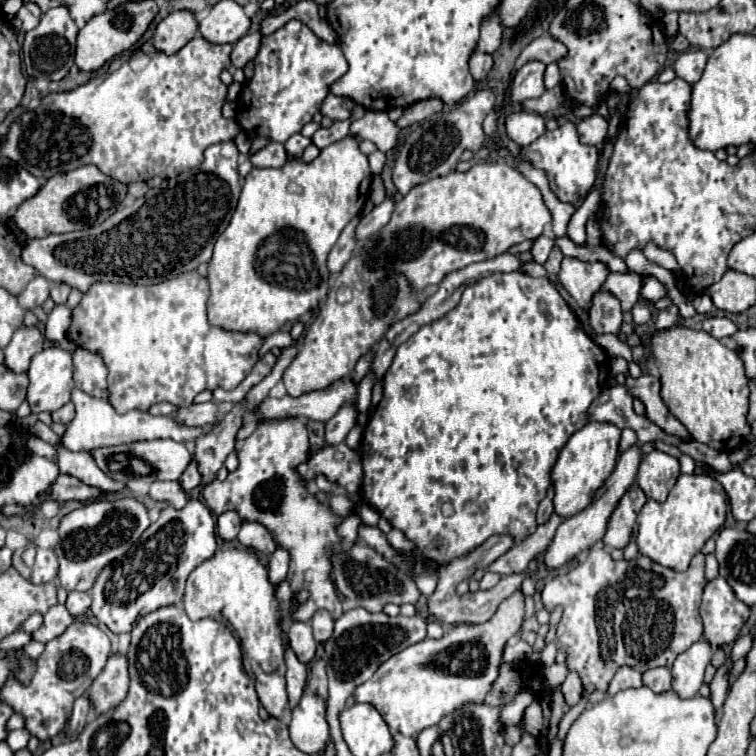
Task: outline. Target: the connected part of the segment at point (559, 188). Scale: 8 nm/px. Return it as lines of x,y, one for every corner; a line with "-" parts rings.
566,122
558,126
556,130
546,130
534,144
520,148
518,156
520,160
530,162
534,168
546,172
552,192
562,202
576,202
578,198
586,196
596,182
598,148
582,144
576,126
572,122

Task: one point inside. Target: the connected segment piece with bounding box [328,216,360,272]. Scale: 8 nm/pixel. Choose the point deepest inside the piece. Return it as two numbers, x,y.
342,252

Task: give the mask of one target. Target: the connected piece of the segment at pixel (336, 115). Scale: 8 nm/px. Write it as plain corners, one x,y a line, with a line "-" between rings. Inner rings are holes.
328,94
324,104
322,104
322,114
332,118
332,120
348,120
352,116
352,110
354,110
354,100
350,98
344,98
344,96
334,96
334,94

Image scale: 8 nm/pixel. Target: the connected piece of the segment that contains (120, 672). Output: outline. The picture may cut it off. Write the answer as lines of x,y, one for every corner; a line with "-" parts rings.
110,654
106,668
100,672
100,676
92,682
88,696
92,700
92,706
96,714
104,714
110,708
118,706
128,692
128,664
126,654

